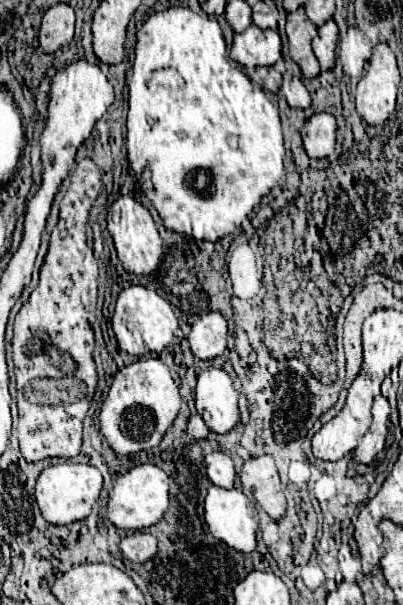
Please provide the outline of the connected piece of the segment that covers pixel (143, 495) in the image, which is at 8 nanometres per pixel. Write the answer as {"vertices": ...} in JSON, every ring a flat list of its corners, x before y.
{"vertices":[[140,464,120,476,110,492,108,520,122,530,136,532,158,524,168,510,168,476,154,464]]}

